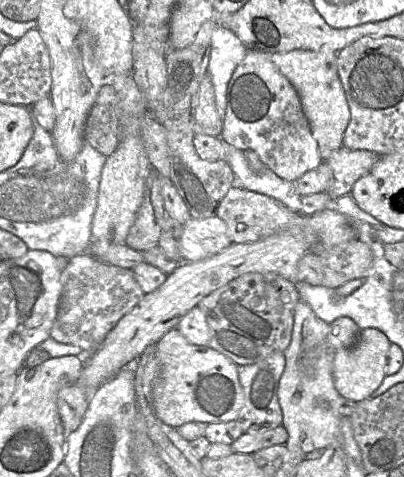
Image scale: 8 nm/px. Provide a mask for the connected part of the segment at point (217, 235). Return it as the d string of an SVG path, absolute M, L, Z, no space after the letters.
M217 215L205 219L190 218L182 227L179 251L183 261L196 262L221 252L230 244L227 225Z

